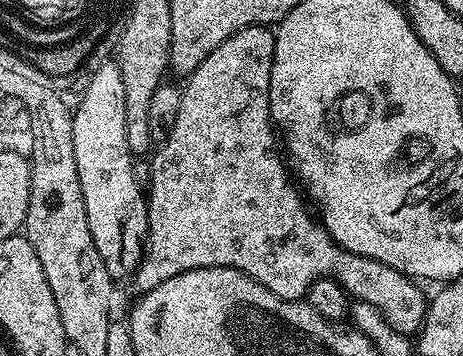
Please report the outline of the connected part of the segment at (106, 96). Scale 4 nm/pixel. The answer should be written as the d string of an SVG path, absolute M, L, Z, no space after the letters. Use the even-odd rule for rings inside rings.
M107 60L97 67L91 76L78 107L73 107L72 143L75 149L76 168L80 176L80 192L84 192L84 208L88 216L88 232L92 232L92 244L108 268L108 276L115 280L133 279L146 252L146 234L150 231L148 224L148 198L136 184L132 176L135 159L132 157L126 139L124 124L124 80L120 80L120 68L117 61Z

